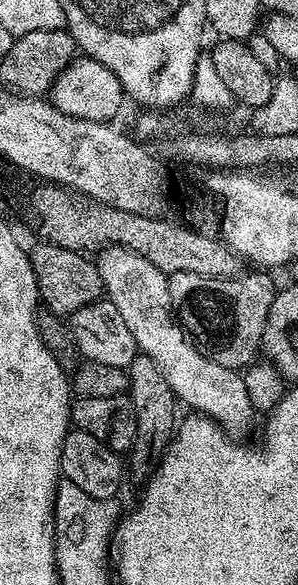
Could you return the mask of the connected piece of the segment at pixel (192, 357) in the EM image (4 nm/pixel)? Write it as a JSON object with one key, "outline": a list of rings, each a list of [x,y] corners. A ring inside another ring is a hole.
{"outline":[[[109,246],[99,256],[98,267],[106,298],[116,307],[118,314],[122,314],[130,334],[134,334],[137,349],[162,370],[162,378],[166,378],[177,401],[193,413],[209,416],[229,437],[240,438],[236,436],[251,426],[254,417],[243,375],[237,369],[218,366],[189,340],[172,311],[169,273],[158,270],[158,266],[146,262],[142,254],[131,252],[129,248]]]}

